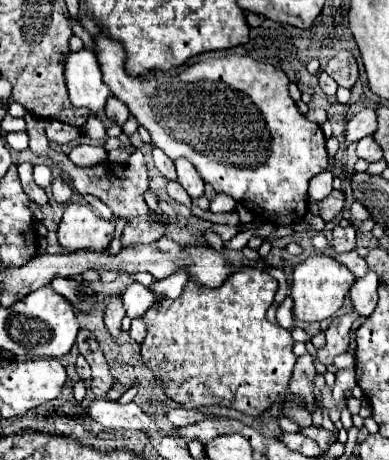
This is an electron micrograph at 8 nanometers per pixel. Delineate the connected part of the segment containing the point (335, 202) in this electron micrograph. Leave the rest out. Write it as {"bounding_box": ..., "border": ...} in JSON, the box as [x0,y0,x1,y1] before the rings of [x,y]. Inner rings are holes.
{"bounding_box":[320,191,344,223],"border":[[[332,191],[326,199],[320,201],[320,217],[330,223],[344,207],[344,193],[342,191]]]}

